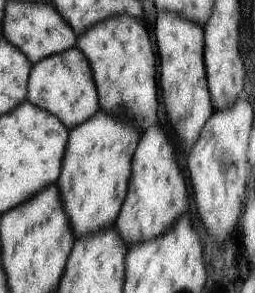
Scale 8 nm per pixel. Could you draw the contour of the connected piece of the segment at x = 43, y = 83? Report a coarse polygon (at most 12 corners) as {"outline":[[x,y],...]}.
{"outline":[[74,46],[38,61],[27,100],[68,129],[100,104],[86,55]]}

